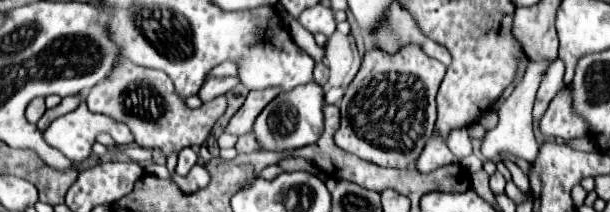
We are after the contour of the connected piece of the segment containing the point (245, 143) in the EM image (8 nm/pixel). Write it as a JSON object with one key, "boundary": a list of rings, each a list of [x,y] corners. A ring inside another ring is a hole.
{"boundary":[[[253,132],[241,136],[241,138],[237,140],[237,144],[235,144],[235,150],[237,150],[239,154],[251,154],[251,152],[257,152],[257,150],[259,150],[259,144],[257,144]]]}

